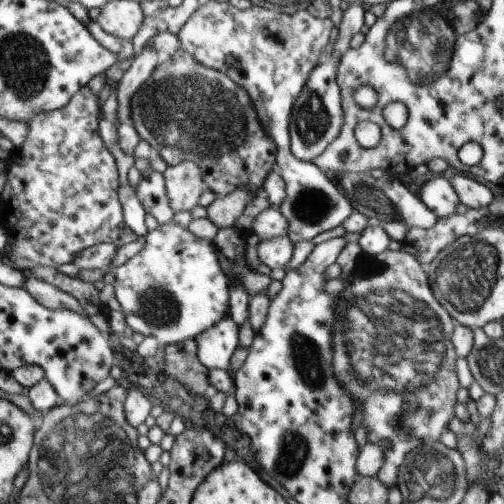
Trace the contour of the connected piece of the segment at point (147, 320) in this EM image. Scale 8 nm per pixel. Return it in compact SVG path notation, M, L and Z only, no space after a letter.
M173 221L148 231L144 242L137 255L113 270L116 300L120 303L126 324L133 332L155 338L163 349L184 340L195 340L196 336L228 316L229 282L220 268L215 253L217 246L213 242L196 237L188 227L184 228Z

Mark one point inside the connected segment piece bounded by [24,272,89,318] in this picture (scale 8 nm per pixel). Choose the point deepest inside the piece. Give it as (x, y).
(53, 298)

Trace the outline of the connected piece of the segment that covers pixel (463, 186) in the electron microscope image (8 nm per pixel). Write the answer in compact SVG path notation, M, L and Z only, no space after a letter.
M456 174L449 181L460 202L466 204L469 209L482 210L482 208L488 208L495 199L490 188L474 177L470 178L470 176L464 174Z

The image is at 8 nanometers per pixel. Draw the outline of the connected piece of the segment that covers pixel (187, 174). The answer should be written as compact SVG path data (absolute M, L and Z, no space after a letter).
M182 161L168 165L163 172L166 196L174 214L180 211L192 210L198 206L202 192L207 189L202 172L192 161Z

